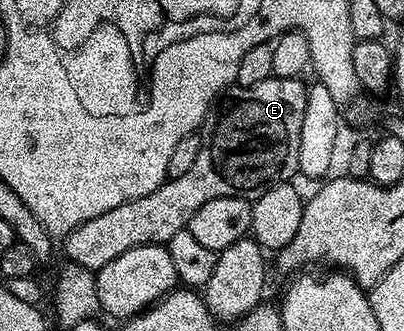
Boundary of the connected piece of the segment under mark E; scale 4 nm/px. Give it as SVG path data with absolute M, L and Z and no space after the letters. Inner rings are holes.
M270 77L254 84L254 88L236 88L221 97L203 119L198 160L194 160L190 172L168 178L150 196L118 204L118 208L78 224L62 242L67 261L93 272L101 270L130 248L167 244L170 236L185 229L194 212L209 200L218 200L218 196L254 200L279 182L295 179L298 135L308 103L308 86L302 82L299 77Z

